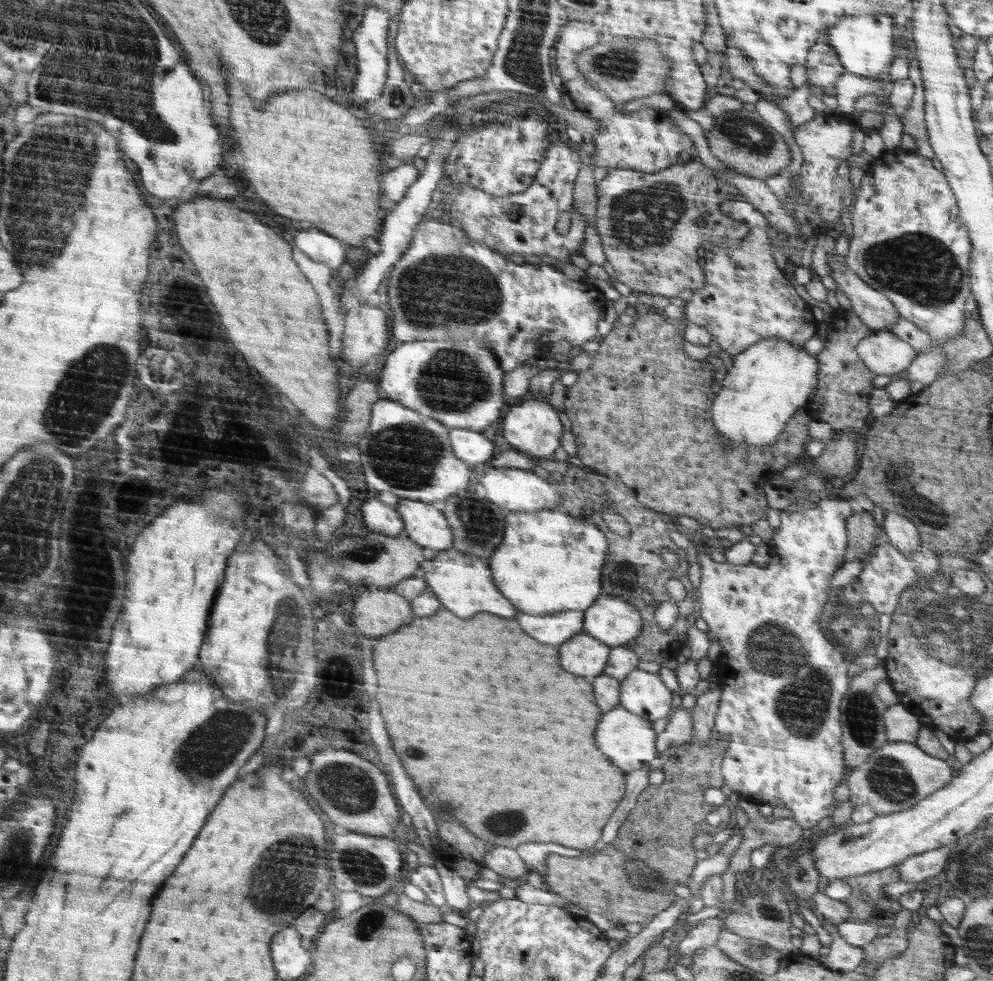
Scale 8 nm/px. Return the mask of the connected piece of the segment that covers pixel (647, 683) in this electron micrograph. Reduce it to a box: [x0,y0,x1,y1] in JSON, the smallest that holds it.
[619,668,678,722]

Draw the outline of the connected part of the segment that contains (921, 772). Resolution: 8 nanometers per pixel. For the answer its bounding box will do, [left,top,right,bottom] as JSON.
[848,741,954,815]

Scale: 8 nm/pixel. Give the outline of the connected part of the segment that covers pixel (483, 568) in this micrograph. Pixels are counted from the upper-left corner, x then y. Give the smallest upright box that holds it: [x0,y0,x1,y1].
[420,547,518,618]

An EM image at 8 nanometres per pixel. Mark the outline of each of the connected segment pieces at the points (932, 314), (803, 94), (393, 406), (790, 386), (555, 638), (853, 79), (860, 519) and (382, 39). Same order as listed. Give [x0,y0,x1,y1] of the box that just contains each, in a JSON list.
[[846,147,972,386],[772,86,818,132],[358,398,472,500],[712,337,819,445],[518,610,584,644],[834,71,888,114],[844,511,880,562],[354,6,389,102]]

